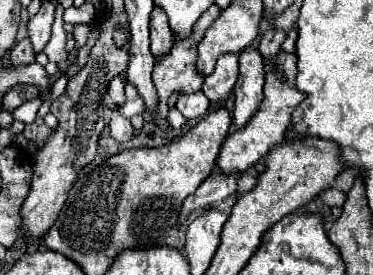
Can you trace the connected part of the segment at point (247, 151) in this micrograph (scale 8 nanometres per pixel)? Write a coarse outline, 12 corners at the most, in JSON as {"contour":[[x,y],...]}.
{"contour":[[296,53],[264,59],[264,101],[222,145],[218,167],[244,173],[284,141],[296,89]]}

